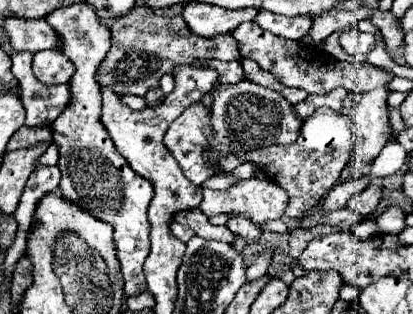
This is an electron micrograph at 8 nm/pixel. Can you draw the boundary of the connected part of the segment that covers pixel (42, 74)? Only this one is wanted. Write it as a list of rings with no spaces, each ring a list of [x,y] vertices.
[[[41,51],[33,57],[33,73],[45,85],[67,83],[75,73],[73,63],[59,51]]]

